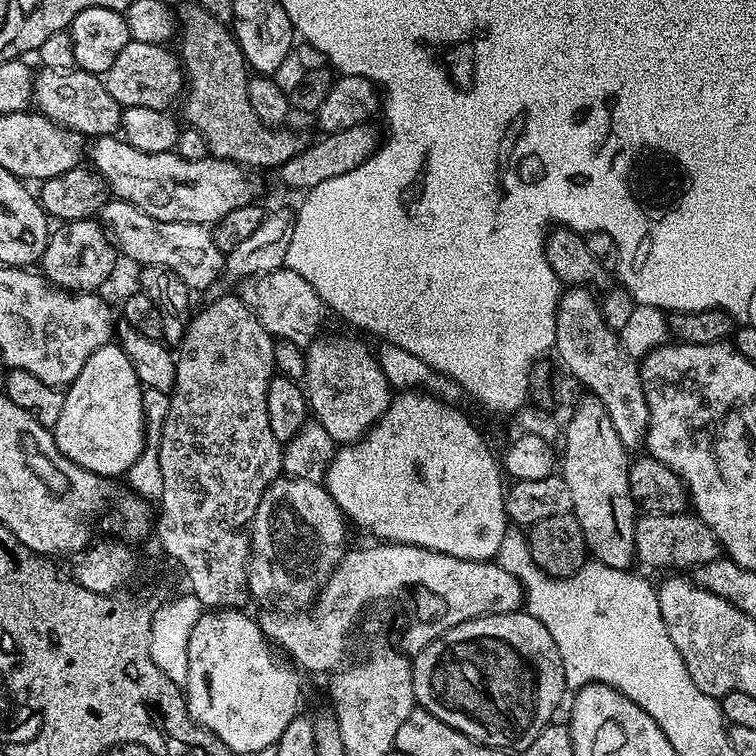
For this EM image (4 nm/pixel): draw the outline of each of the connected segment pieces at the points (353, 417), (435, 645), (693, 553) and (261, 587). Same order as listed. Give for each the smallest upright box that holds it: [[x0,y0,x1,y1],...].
[[303,336,394,443],[412,610,566,750],[636,514,722,570],[248,478,346,605]]

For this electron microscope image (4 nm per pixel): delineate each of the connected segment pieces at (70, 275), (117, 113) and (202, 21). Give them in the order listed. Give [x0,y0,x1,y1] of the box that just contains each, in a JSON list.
[[38,219,118,292],[34,67,122,138],[178,4,298,169]]

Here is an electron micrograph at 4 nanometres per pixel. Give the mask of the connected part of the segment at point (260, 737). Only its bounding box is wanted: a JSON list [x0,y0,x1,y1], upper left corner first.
[186,610,300,754]

